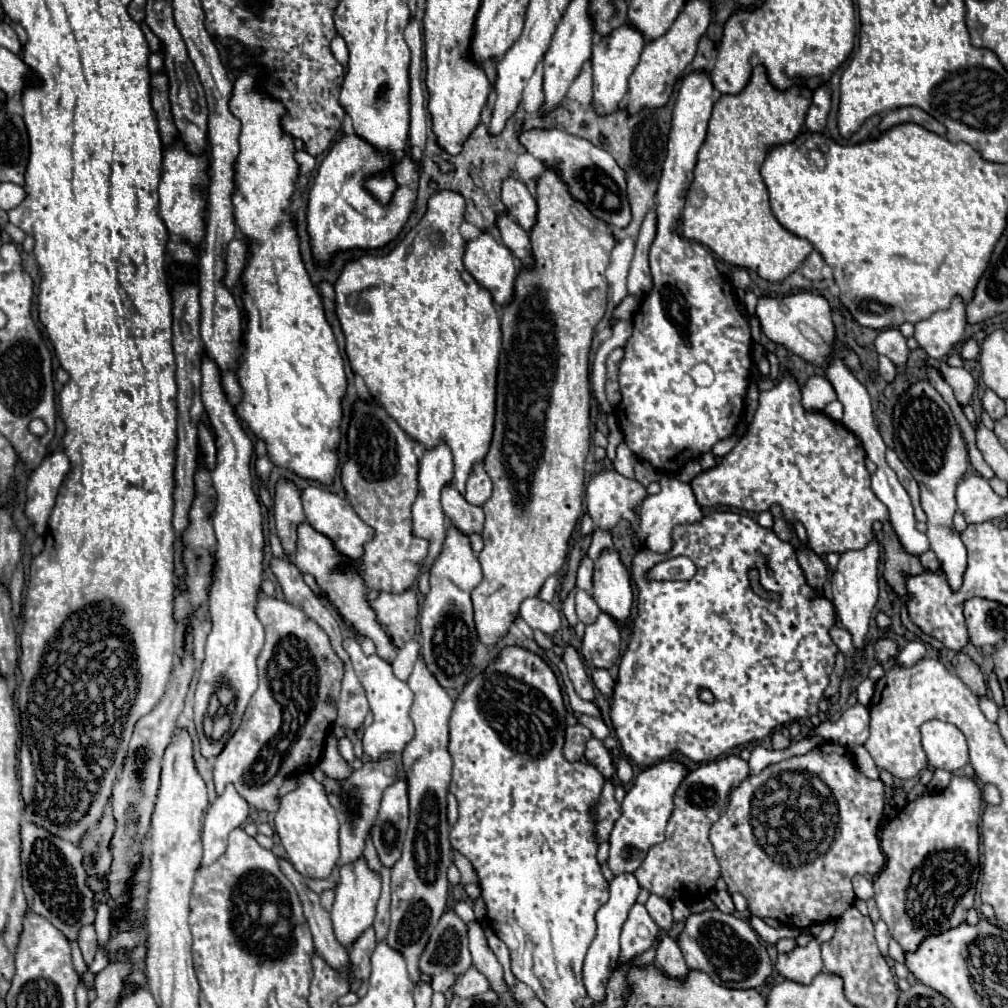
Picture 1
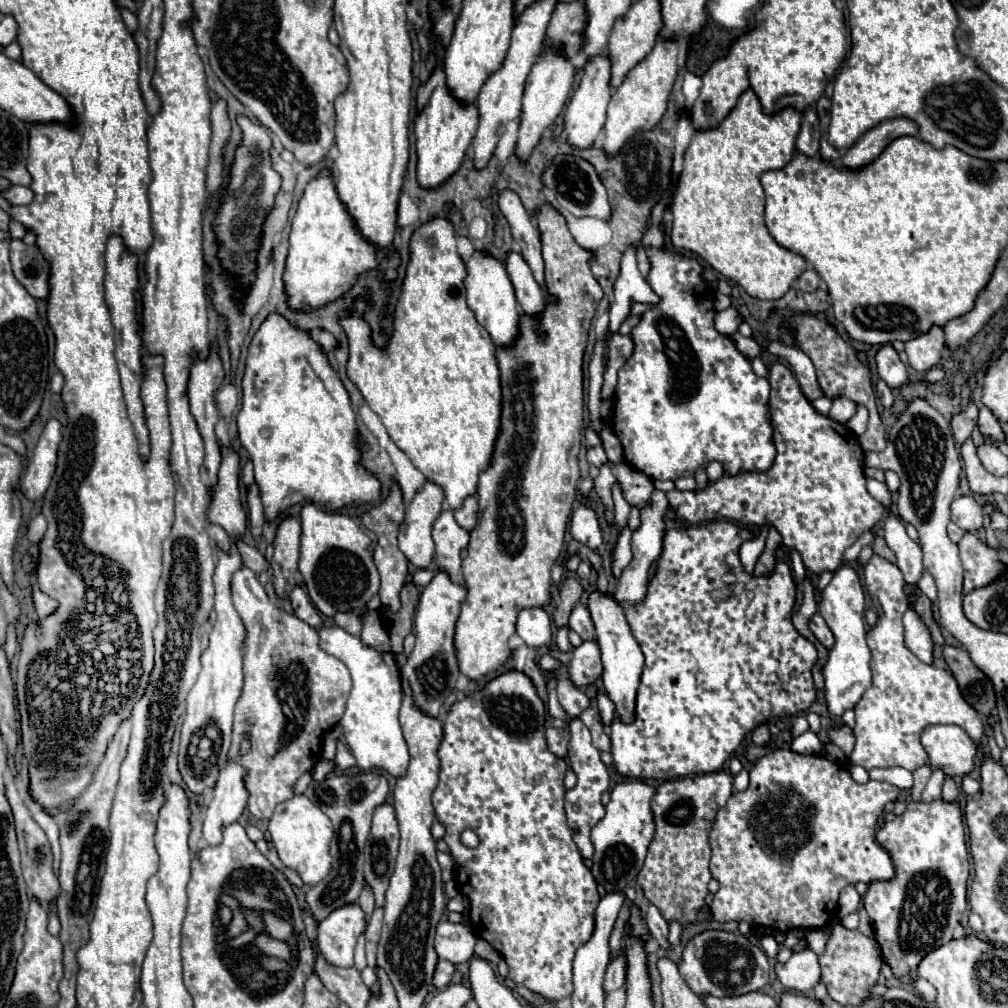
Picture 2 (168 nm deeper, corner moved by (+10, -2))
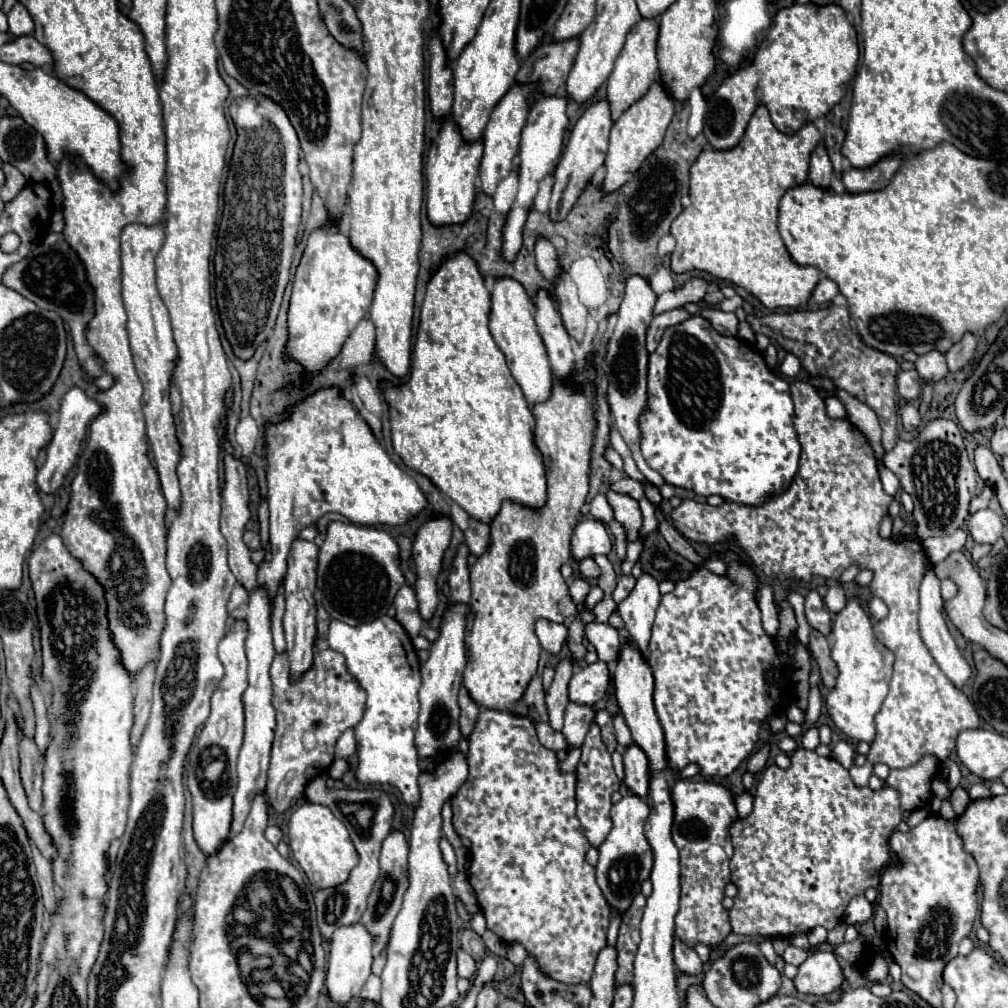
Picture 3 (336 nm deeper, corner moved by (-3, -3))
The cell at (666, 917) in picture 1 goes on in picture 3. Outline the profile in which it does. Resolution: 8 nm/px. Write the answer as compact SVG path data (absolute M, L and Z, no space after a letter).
M679 939L673 945L673 955L675 955L675 965L679 973L699 975L703 971L703 961L699 959L699 955Z

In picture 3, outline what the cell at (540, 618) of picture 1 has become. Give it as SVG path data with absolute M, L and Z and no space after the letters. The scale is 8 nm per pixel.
M539 619L535 625L535 631L537 631L537 637L541 641L541 647L553 655L557 655L567 641L567 627L559 625L559 623Z

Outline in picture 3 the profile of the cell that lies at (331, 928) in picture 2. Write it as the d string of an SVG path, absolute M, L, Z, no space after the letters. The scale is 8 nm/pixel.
M361 923L349 925L349 927L339 927L333 933L331 953L327 959L327 981L325 981L329 997L333 1003L347 1005L363 989L367 977L371 975L371 961L373 961L371 945L373 945L371 935L367 933L367 929Z

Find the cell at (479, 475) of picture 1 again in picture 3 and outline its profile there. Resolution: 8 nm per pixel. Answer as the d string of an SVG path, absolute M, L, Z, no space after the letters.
M469 519L469 529L465 531L465 543L471 555L475 557L483 555L489 545L489 525L477 519Z

